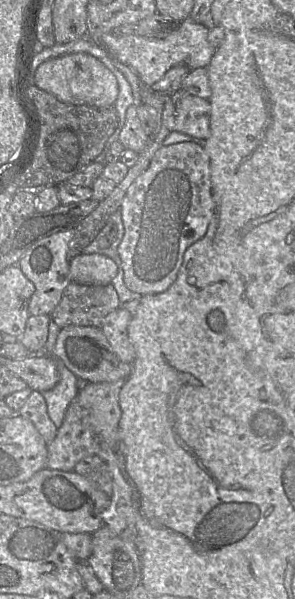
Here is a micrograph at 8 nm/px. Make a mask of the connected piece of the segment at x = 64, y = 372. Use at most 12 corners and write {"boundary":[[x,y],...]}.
{"boundary":[[61,360],[59,381],[40,393],[59,428],[81,381]]}

